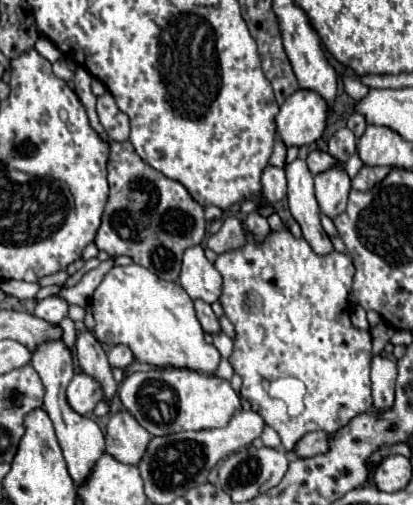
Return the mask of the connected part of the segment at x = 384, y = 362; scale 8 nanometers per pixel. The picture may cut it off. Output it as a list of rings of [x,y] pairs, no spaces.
[[[372,357],[372,397],[376,409],[388,409],[394,403],[396,363],[388,357]]]

